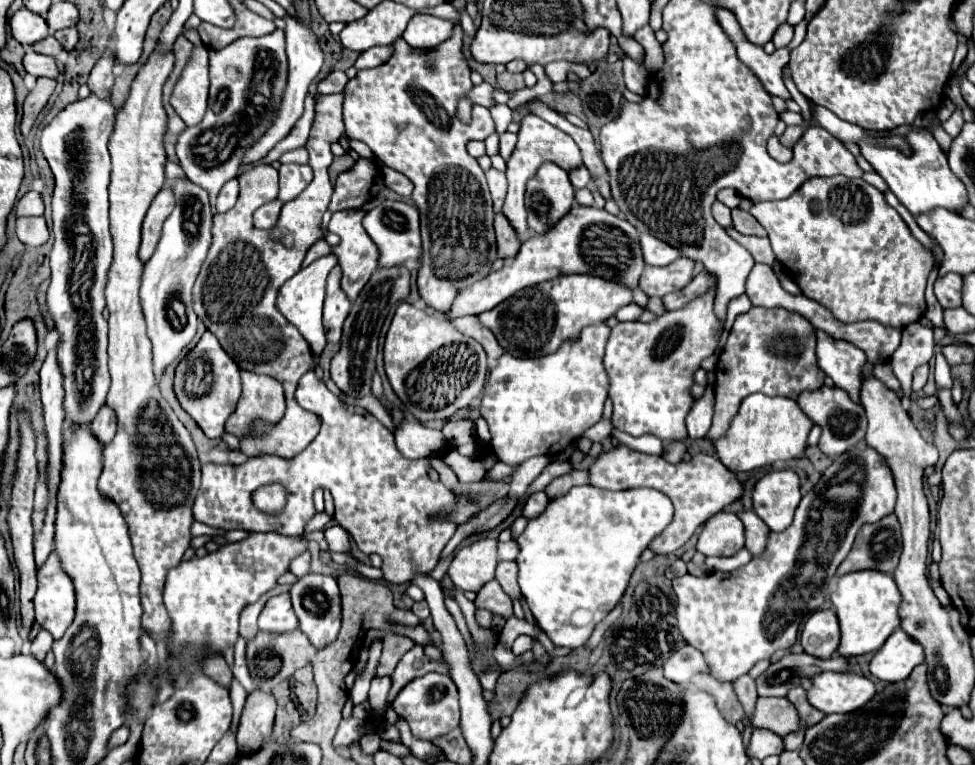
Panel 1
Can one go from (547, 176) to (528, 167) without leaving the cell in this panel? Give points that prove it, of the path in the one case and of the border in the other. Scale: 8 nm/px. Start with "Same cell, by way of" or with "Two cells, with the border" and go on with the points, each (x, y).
Two cells, with the border (530, 233), (527, 226), (527, 211), (525, 208), (525, 194), (528, 181), (536, 177), (540, 167), (547, 162), (552, 162), (569, 172)

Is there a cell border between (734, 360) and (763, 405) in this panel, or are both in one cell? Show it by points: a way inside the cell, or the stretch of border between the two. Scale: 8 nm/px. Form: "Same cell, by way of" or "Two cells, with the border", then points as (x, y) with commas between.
Two cells, with the border (713, 444), (728, 432), (734, 417), (738, 414), (742, 401), (748, 395), (764, 394), (797, 400)

